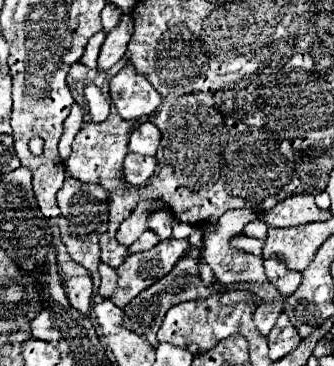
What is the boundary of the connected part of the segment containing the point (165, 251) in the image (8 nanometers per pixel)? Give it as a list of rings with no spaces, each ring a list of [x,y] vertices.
[[[169,238],[161,240],[151,250],[127,256],[125,262],[117,268],[119,282],[111,300],[115,300],[119,308],[127,306],[137,294],[163,278],[187,250],[189,240]]]

